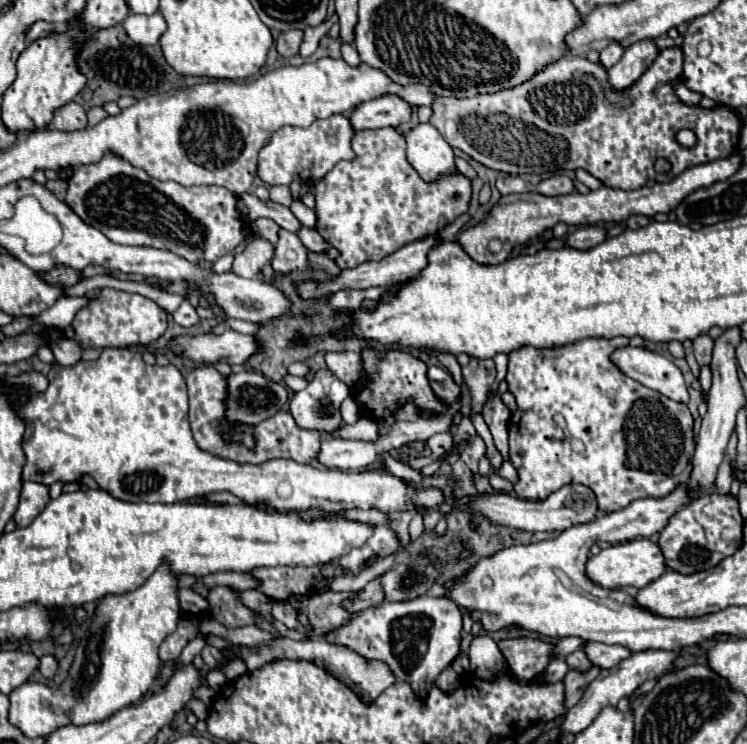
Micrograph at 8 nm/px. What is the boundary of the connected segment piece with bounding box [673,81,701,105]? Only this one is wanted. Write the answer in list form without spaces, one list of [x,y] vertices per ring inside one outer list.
[[[673,81],[673,89],[675,89],[675,93],[677,93],[677,97],[685,103],[685,105],[699,105],[699,101],[701,101],[701,95],[697,95],[697,93],[693,93],[693,91],[689,91],[681,81]]]

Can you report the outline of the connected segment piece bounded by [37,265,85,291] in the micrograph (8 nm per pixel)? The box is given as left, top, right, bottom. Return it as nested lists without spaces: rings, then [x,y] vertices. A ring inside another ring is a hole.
[[[57,265],[53,267],[51,271],[45,271],[45,273],[37,273],[45,283],[53,285],[53,287],[59,287],[61,291],[67,291],[69,287],[77,285],[79,281],[85,279],[85,275],[73,267],[67,267],[67,265]]]

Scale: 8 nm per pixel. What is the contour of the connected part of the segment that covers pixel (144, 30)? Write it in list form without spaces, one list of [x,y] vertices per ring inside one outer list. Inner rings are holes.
[[[157,11],[157,15],[129,15],[123,23],[127,35],[141,45],[157,45],[161,35],[167,31],[167,23],[163,15]]]

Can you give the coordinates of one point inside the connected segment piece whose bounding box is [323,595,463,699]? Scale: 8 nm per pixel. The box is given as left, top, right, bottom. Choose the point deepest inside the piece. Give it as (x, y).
(417, 639)

